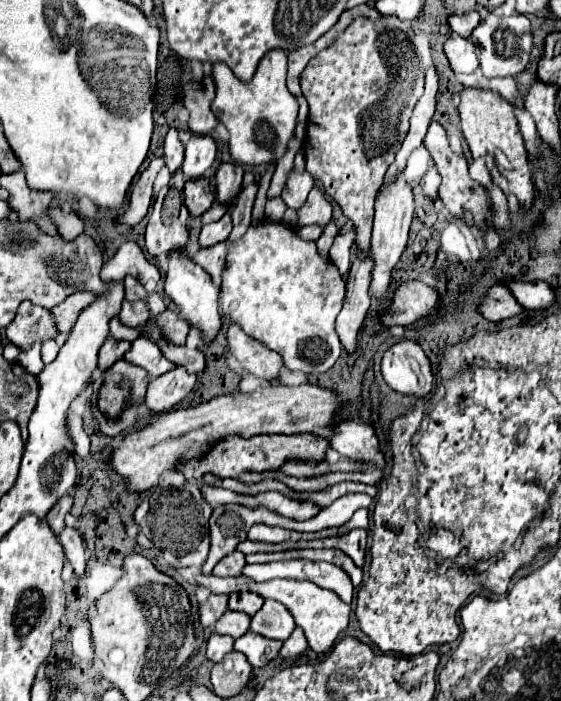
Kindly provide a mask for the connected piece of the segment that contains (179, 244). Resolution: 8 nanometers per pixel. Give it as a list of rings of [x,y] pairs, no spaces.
[[[168,189],[158,193],[158,197],[152,205],[146,233],[144,233],[146,251],[154,259],[168,257],[172,251],[184,249],[188,243],[188,211],[186,211],[186,207],[182,207],[178,219],[172,225],[162,223],[162,203],[164,203],[166,193],[168,193]]]

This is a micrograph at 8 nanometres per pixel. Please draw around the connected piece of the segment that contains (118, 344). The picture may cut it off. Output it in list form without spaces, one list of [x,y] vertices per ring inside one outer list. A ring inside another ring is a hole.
[[[112,337],[106,339],[104,347],[100,347],[100,355],[98,355],[98,369],[106,371],[108,367],[112,367],[118,359],[122,359],[122,355],[130,349],[128,341],[116,341]]]

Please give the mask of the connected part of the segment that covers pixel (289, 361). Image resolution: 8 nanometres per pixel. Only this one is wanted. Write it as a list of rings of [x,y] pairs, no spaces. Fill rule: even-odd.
[[[262,219],[258,225],[250,225],[238,241],[232,241],[228,245],[220,291],[222,313],[230,315],[230,319],[238,323],[246,335],[276,351],[282,357],[284,367],[290,371],[324,373],[340,357],[342,345],[334,323],[344,301],[344,279],[338,267],[328,257],[318,253],[316,243],[300,239],[292,225]]]

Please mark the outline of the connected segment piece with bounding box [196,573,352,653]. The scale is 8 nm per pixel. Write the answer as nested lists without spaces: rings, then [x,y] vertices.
[[[196,575],[196,583],[208,587],[212,593],[224,593],[230,595],[234,593],[242,593],[242,591],[252,591],[264,599],[274,599],[278,603],[282,603],[294,617],[296,625],[302,627],[308,645],[316,651],[316,653],[326,653],[334,643],[340,631],[344,631],[348,627],[348,615],[352,611],[352,607],[348,603],[342,603],[342,599],[338,599],[338,595],[334,595],[332,591],[326,591],[322,587],[316,587],[310,581],[300,581],[300,579],[272,579],[272,581],[264,581],[258,583],[250,577],[238,575],[238,577],[214,577],[214,575]]]

